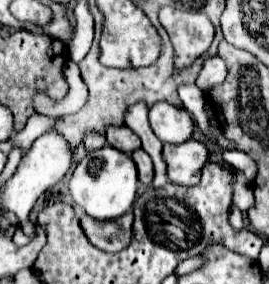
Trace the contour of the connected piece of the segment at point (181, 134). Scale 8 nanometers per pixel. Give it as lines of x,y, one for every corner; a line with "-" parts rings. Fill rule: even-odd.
156,103
150,109
150,125
164,143
182,143
194,133
192,115
184,107
174,107
170,103

